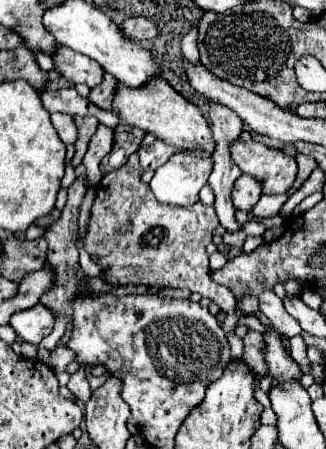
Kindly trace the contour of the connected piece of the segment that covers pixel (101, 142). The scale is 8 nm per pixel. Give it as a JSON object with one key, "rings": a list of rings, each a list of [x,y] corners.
{"rings":[[[99,125],[95,135],[91,137],[89,149],[83,157],[83,165],[87,169],[87,177],[89,177],[91,187],[97,187],[99,181],[103,179],[103,173],[99,171],[99,163],[111,151],[111,145],[113,145],[113,129],[109,129],[105,125]]]}

